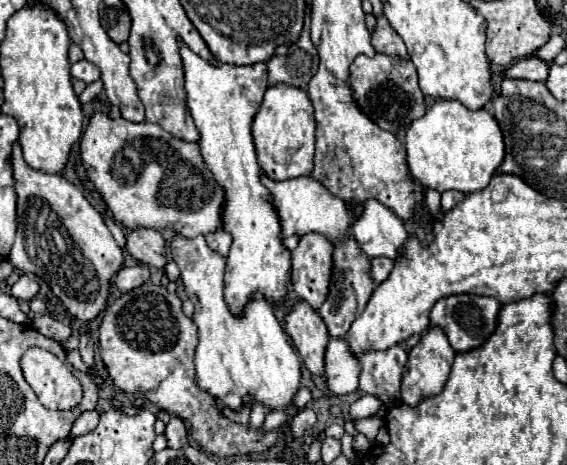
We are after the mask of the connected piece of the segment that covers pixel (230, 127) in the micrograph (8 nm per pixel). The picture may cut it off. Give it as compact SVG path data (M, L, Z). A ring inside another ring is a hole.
M178 40L180 56L186 72L188 110L200 132L200 150L206 168L224 188L222 230L232 236L232 246L226 262L224 300L232 316L240 316L252 294L262 294L272 306L278 306L288 294L290 280L290 250L282 242L282 228L272 204L272 194L260 182L262 170L256 160L252 140L252 120L268 90L266 62L236 66L212 64L194 54L182 40Z

